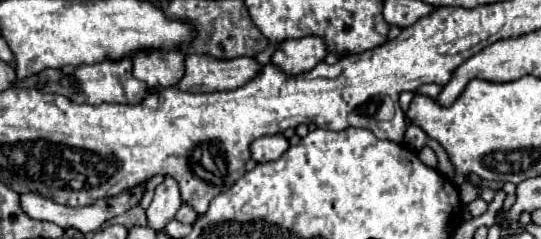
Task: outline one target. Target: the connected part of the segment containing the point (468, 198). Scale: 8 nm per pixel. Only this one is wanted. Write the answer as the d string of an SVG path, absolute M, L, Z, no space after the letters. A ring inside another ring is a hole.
M464 182L460 186L460 198L464 204L470 204L474 198L478 198L478 194L480 194L480 190L472 182Z

